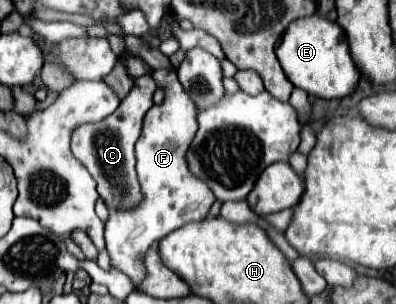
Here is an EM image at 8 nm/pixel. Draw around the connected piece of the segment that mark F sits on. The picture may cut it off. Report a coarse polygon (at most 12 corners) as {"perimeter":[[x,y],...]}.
{"perimeter":[[175,72],[135,146],[145,198],[105,224],[111,266],[135,286],[141,254],[207,218],[211,188],[189,172],[197,108]]}

